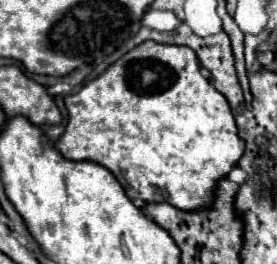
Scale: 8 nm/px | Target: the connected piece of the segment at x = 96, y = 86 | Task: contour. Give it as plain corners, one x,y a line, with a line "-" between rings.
154,41
134,47
92,83
64,99
68,125
56,149
66,159
86,159
104,165
120,181
132,201
172,203
182,211
206,211
212,207
212,199
216,199
216,183
236,167
244,153
244,141
238,137
226,97
212,87
200,69
200,61
190,47
160,45

